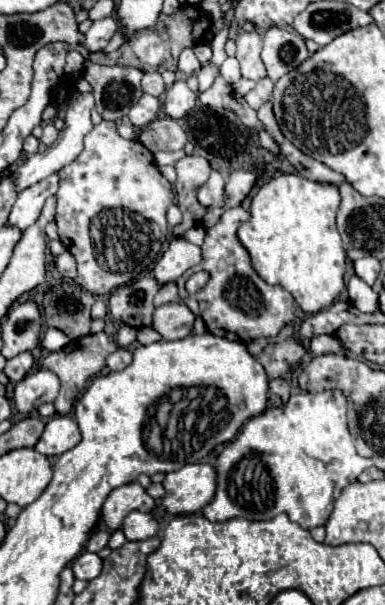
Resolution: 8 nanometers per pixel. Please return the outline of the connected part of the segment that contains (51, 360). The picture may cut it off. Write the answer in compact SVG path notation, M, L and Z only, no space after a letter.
M98 332L98 334L90 334L90 336L84 336L84 338L78 338L78 340L72 340L68 346L64 346L60 352L54 352L54 354L48 354L46 358L42 358L42 368L44 370L50 370L54 372L58 378L60 378L60 394L58 398L54 400L54 406L56 406L56 412L58 414L70 414L72 412L72 406L74 406L74 400L78 398L80 392L84 392L90 376L98 374L102 368L104 368L104 360L110 352L114 352L118 346L108 340L108 336L104 332Z

